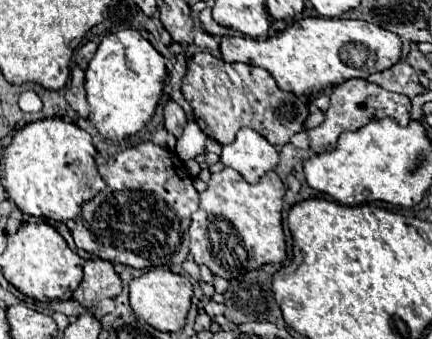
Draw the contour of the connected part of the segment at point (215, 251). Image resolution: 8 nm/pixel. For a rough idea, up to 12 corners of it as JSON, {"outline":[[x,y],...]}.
{"outline":[[211,174],[189,250],[227,280],[285,260],[285,186]]}

